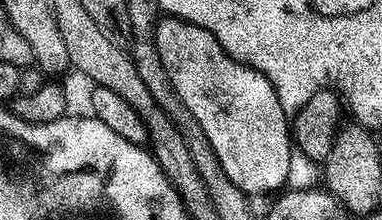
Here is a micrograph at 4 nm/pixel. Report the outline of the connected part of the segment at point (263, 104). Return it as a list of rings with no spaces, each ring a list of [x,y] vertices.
[[[165,16],[158,21],[157,47],[163,68],[167,68],[167,76],[179,100],[183,100],[187,112],[191,112],[191,116],[197,121],[199,134],[209,141],[214,154],[212,157],[227,180],[231,180],[231,184],[235,184],[235,188],[239,188],[247,196],[276,195],[287,183],[288,170],[295,161],[295,146],[291,141],[290,115],[283,104],[279,104],[279,96],[267,76],[235,60],[225,51],[223,44],[219,44],[215,36],[211,36],[211,32],[178,18]]]

